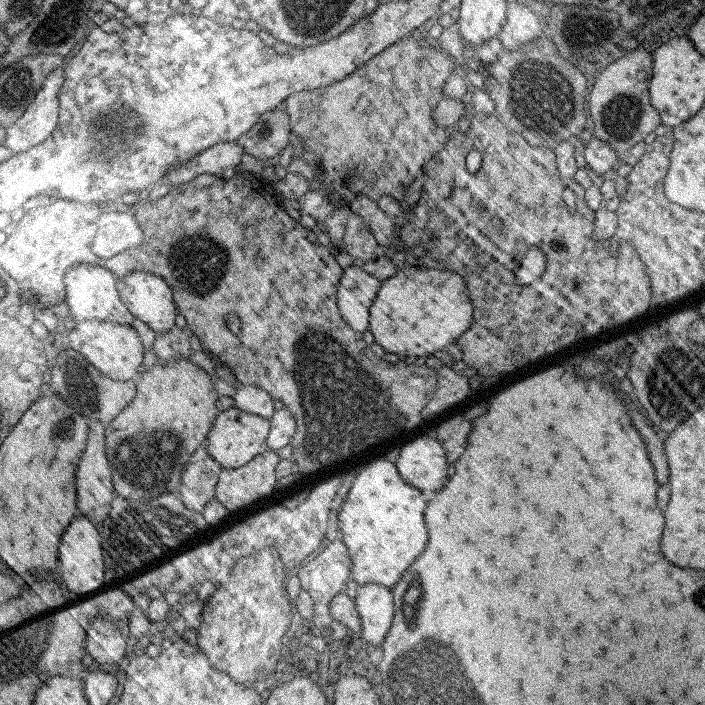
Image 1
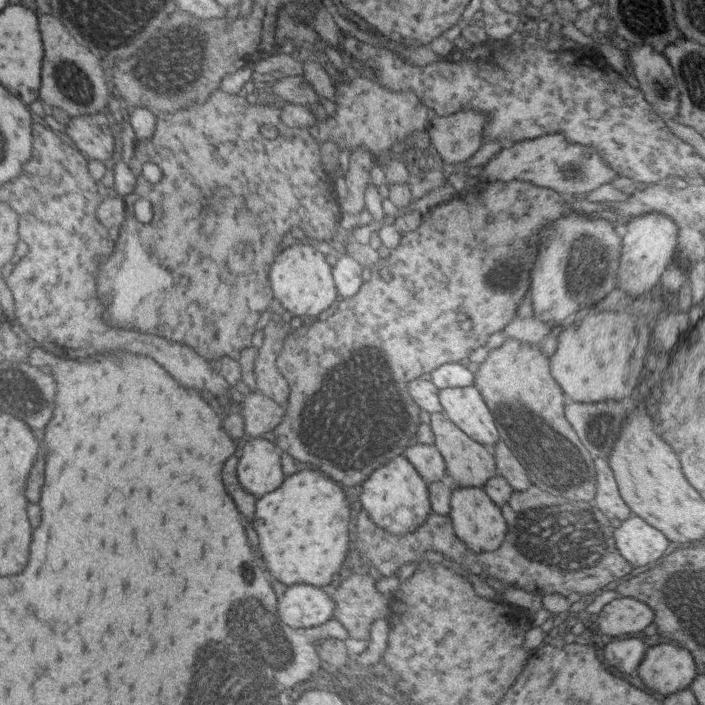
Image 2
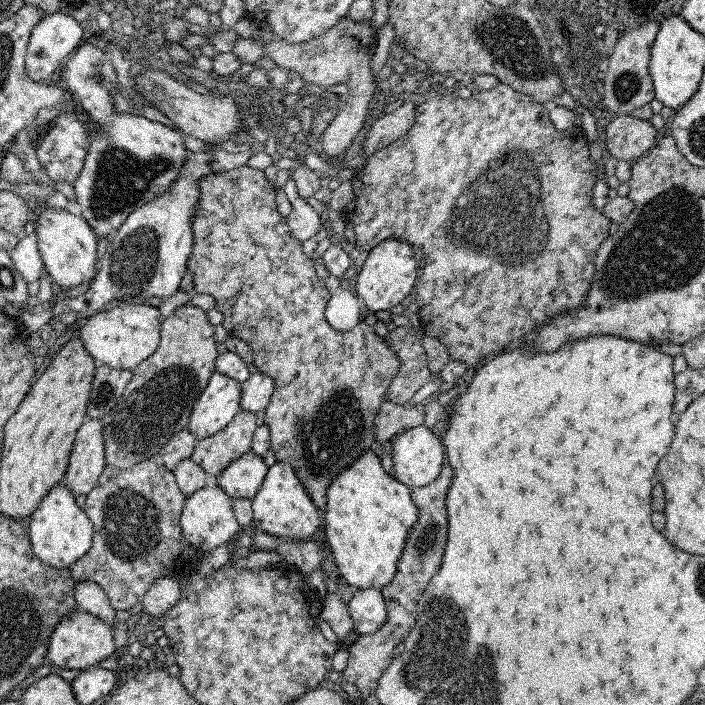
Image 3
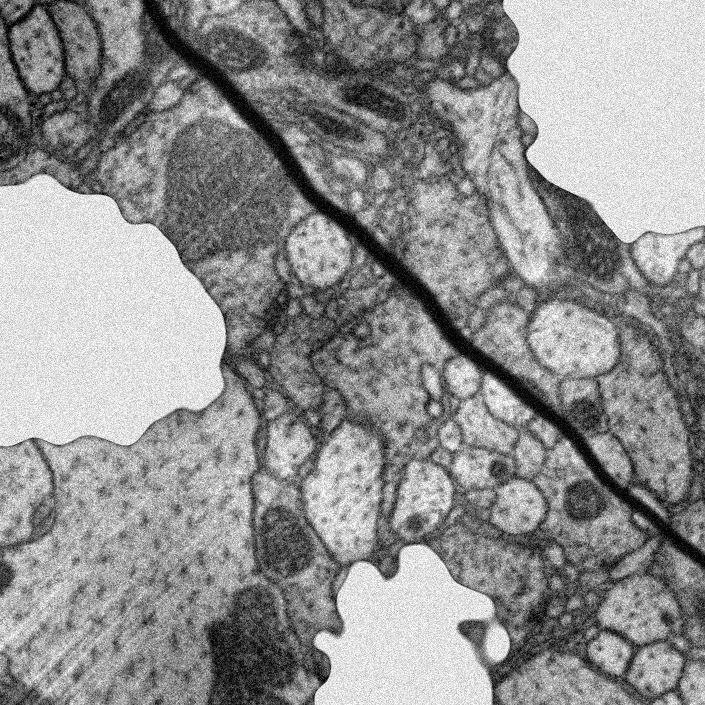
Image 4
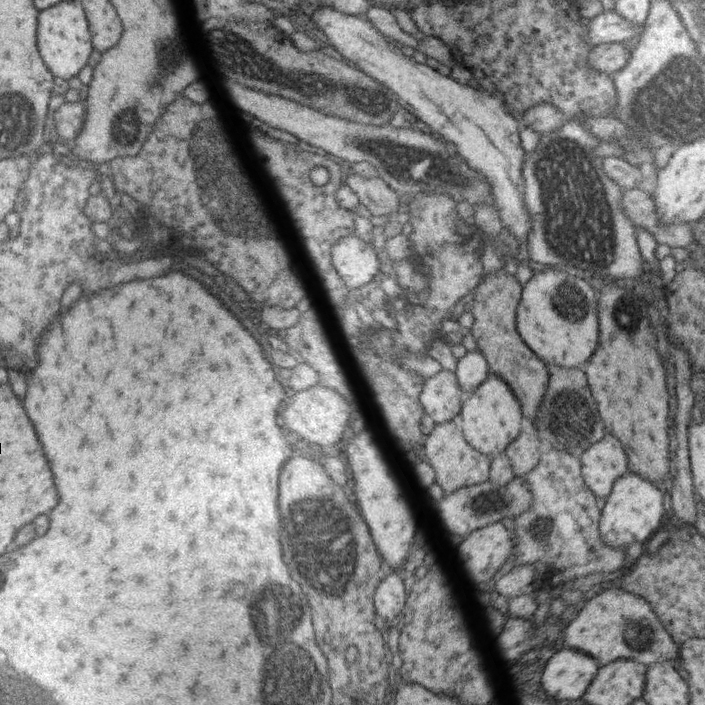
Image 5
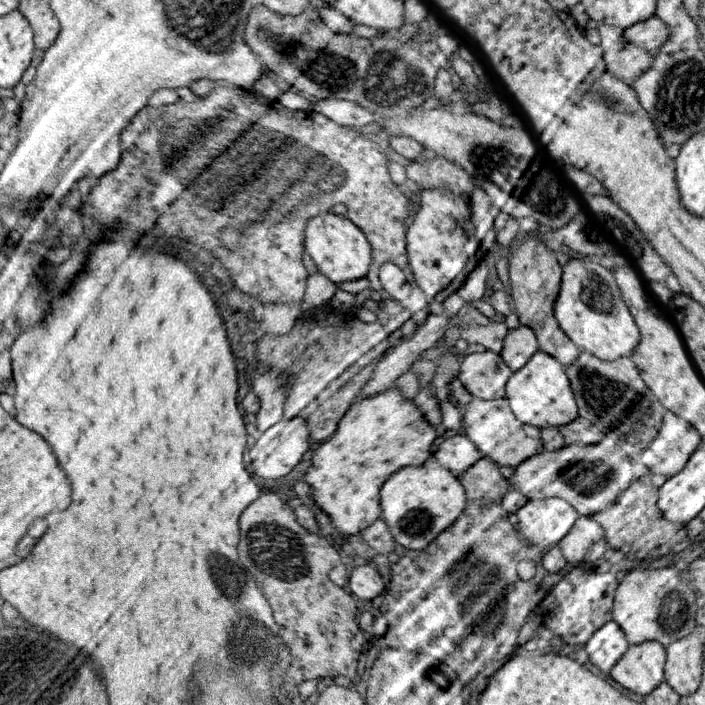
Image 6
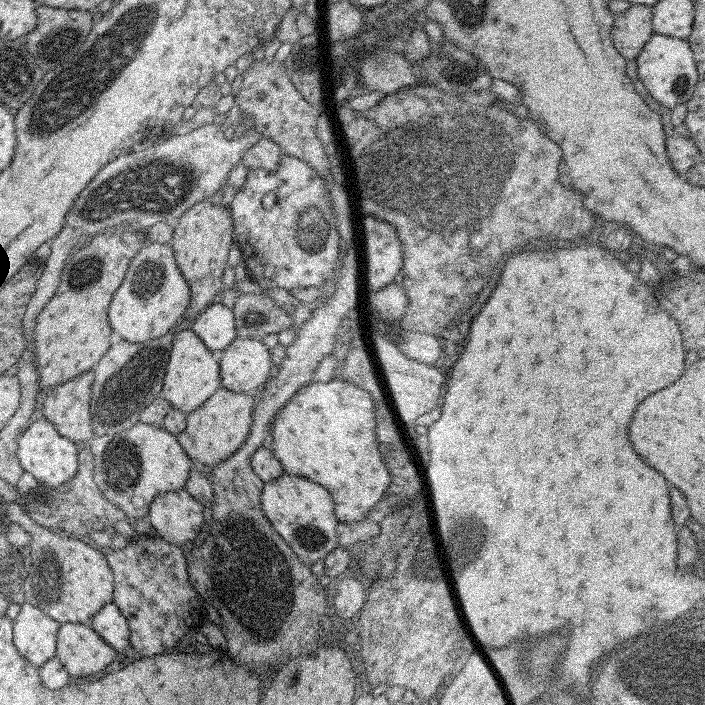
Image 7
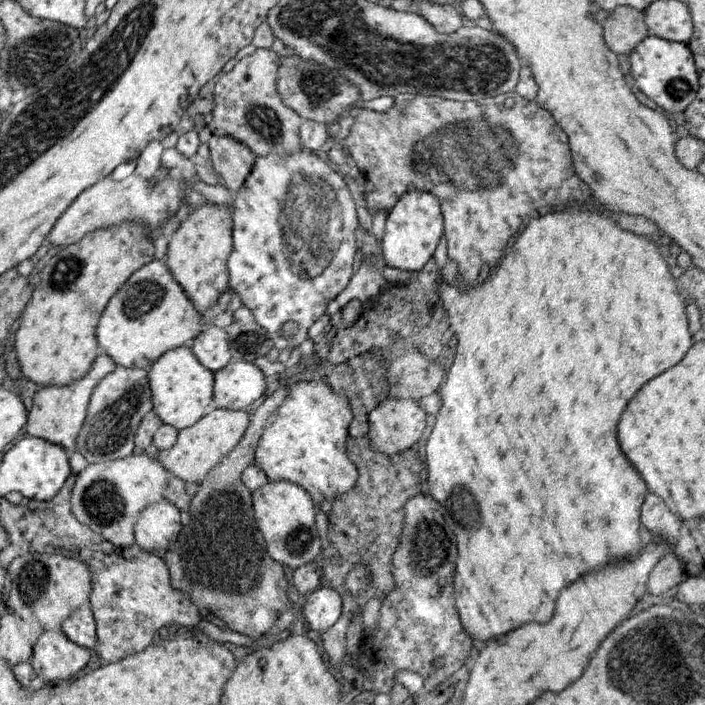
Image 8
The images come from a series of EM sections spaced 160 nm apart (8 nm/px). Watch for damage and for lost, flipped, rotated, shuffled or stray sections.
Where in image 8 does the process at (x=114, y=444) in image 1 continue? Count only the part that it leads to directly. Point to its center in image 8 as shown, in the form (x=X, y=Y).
(x=197, y=253)

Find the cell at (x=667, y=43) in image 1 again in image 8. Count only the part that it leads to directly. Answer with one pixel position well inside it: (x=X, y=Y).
(x=664, y=70)

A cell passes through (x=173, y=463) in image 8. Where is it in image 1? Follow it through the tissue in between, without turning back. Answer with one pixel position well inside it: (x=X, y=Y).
(x=250, y=490)

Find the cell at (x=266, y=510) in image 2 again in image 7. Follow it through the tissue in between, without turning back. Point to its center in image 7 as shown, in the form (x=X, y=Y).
(x=324, y=442)

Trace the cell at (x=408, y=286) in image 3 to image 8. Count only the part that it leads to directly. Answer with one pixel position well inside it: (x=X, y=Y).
(x=413, y=229)

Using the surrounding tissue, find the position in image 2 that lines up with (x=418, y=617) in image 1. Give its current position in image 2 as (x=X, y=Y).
(x=248, y=622)

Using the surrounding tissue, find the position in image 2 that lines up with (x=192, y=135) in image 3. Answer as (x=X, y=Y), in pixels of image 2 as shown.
(x=507, y=140)

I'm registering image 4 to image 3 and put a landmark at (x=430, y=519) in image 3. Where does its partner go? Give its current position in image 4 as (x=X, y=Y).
(x=271, y=512)

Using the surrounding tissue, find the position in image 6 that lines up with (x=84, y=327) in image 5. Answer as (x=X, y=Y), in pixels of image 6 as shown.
(x=66, y=351)

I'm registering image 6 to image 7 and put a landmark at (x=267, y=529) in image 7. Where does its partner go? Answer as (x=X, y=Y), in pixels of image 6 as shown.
(x=459, y=523)

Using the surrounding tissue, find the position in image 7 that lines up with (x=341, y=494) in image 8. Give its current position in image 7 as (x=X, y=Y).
(x=362, y=492)

